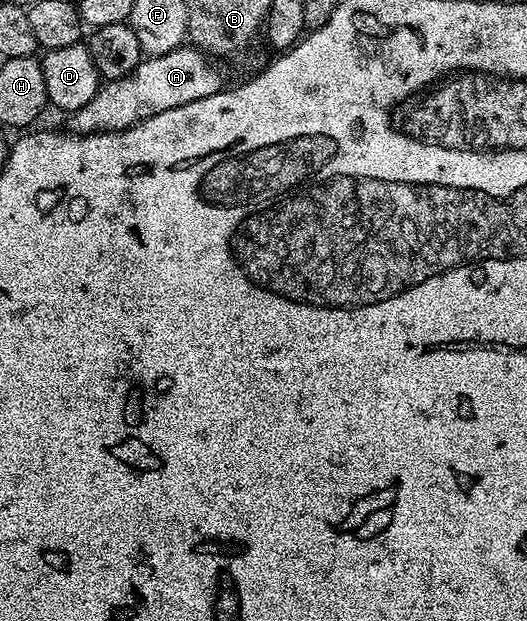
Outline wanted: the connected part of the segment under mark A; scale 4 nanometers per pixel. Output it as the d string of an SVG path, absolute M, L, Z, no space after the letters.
M180 47L165 55L144 56L129 75L121 79L103 81L97 95L70 114L70 132L76 135L85 133L114 133L116 129L128 129L161 111L193 103L202 97L223 92L223 73L208 54L198 47Z

